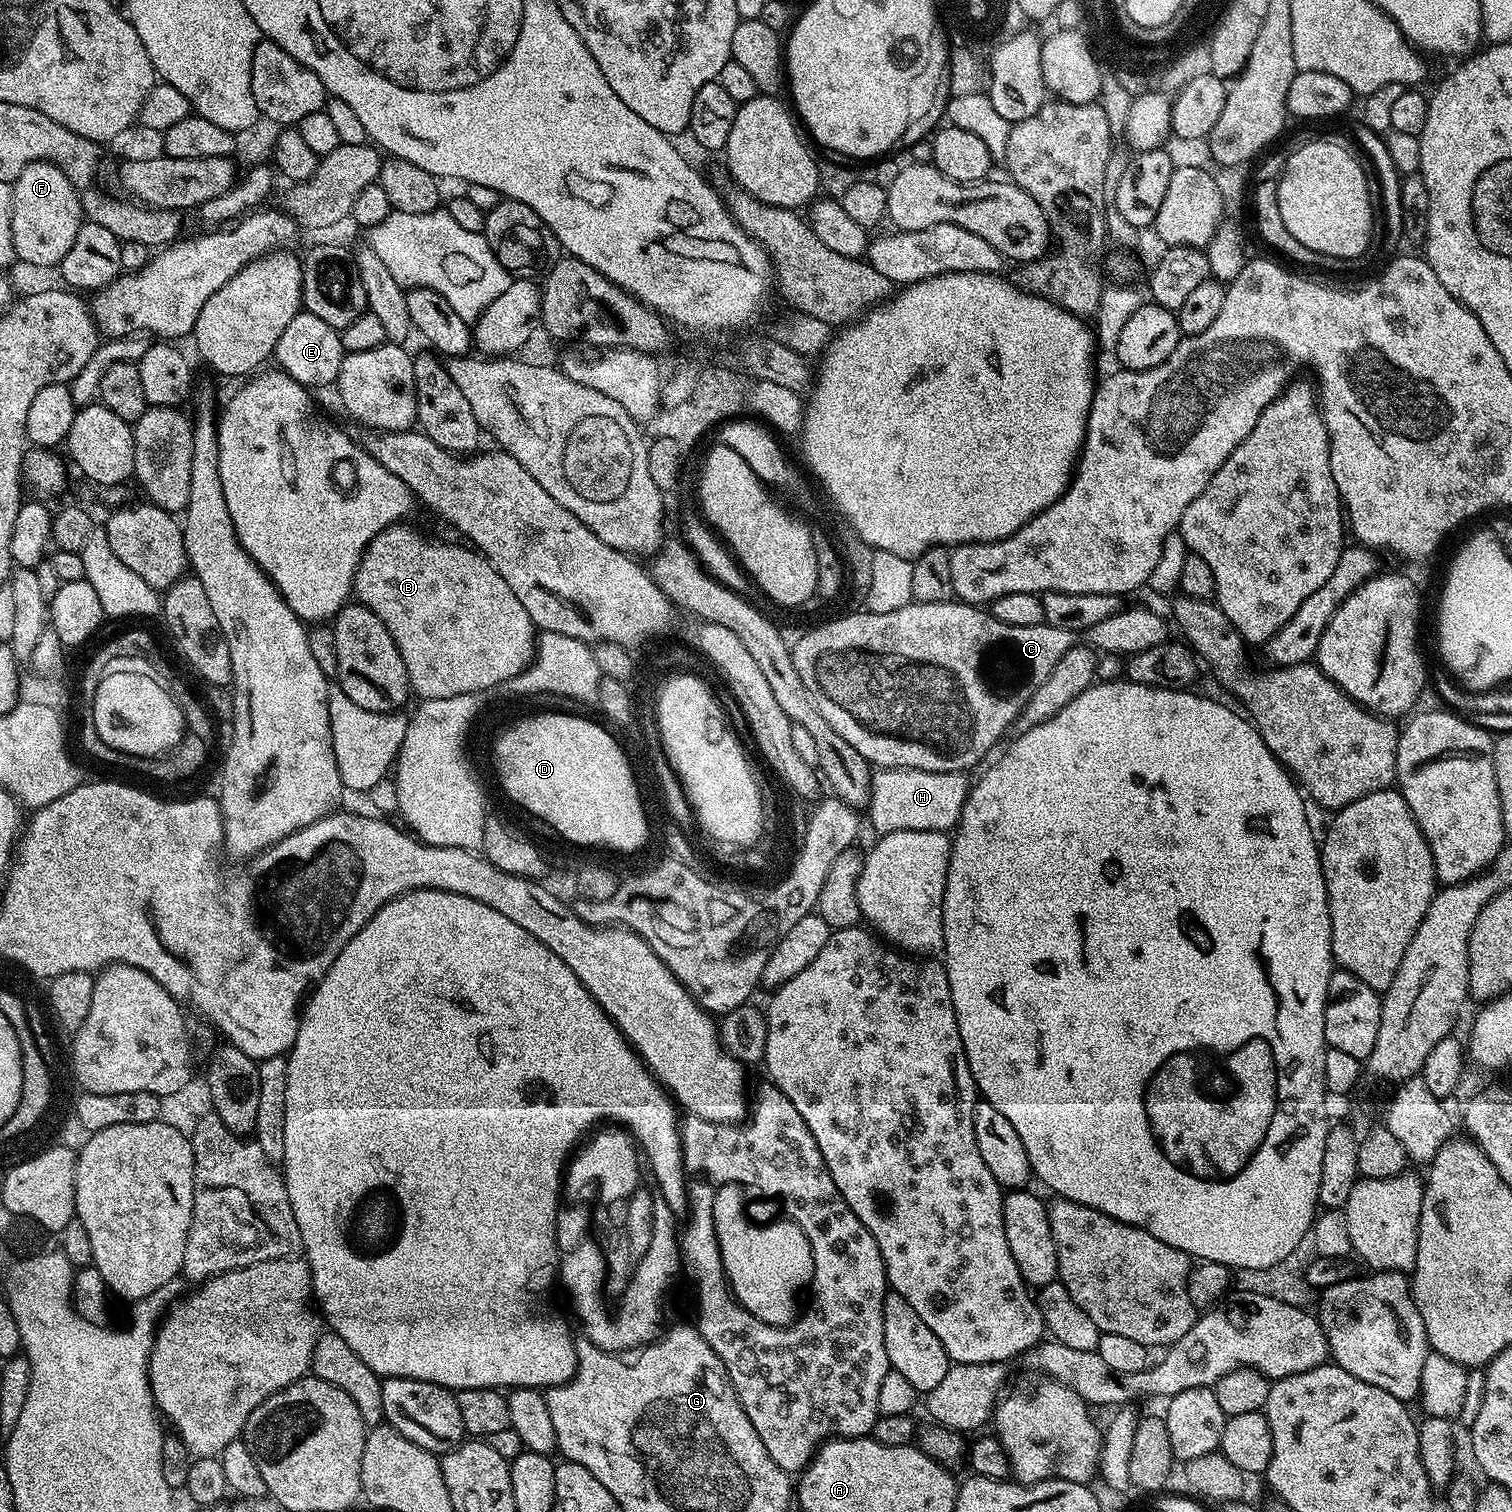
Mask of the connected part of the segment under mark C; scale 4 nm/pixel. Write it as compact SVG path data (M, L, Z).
M945 602L943 604L918 604L910 603L902 606L902 610L890 610L890 614L874 614L867 610L852 612L849 616L840 616L813 632L808 632L797 644L791 645L794 670L798 672L798 678L802 678L802 686L810 694L818 714L842 734L858 754L868 761L869 765L876 768L913 768L914 770L926 770L927 772L962 772L967 773L1000 739L1004 731L1011 724L1019 721L1020 713L1030 702L1034 690L1050 678L1050 670L1058 666L1058 658L1066 654L1074 646L1074 633L1070 629L1058 629L1046 623L1038 626L1010 626L1006 622L998 622L991 611L975 604L963 602Z

